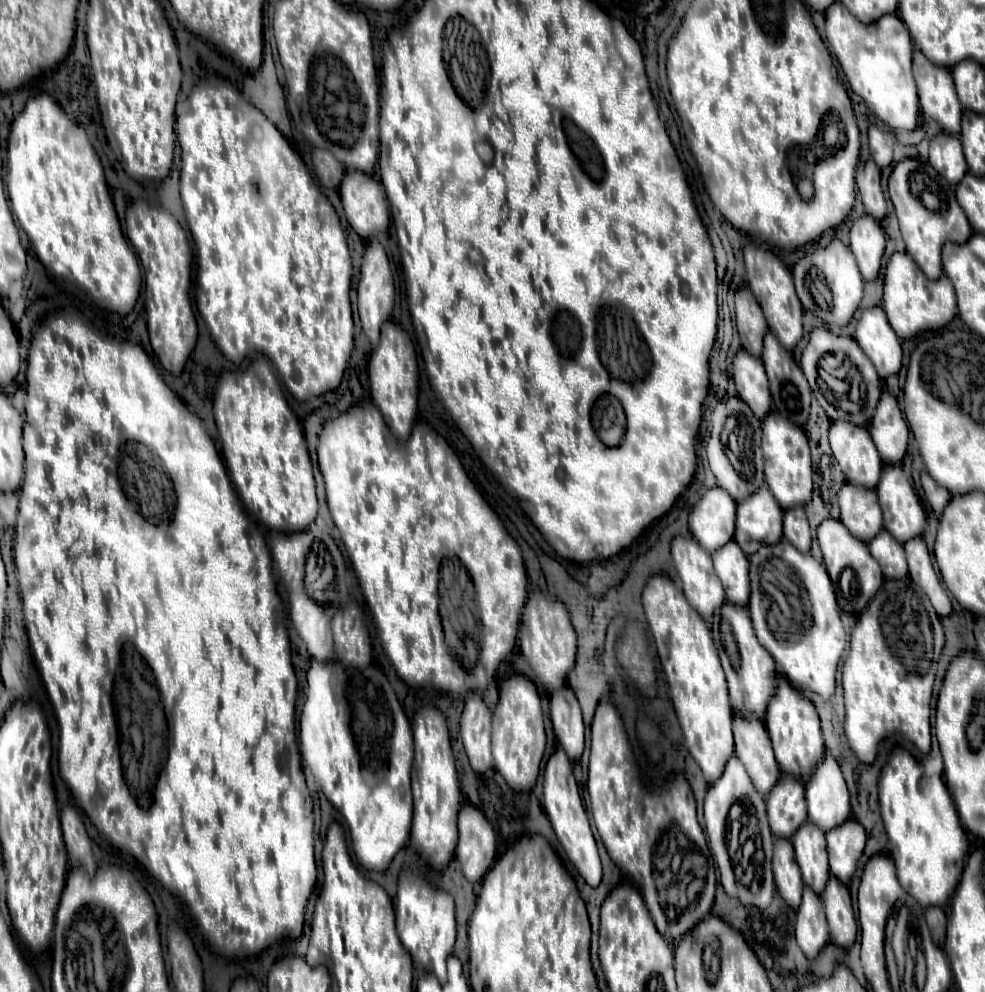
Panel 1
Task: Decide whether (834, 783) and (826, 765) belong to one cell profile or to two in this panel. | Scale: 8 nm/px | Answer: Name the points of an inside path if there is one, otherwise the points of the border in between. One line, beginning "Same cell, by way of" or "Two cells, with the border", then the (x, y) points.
Same cell, by way of (828, 774)

